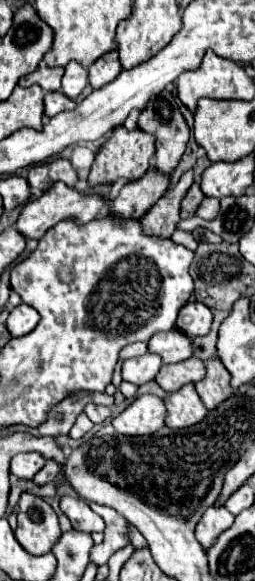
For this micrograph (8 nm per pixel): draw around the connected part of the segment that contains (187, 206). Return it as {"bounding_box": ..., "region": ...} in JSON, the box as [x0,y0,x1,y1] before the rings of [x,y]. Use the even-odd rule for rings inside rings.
{"bounding_box":[180,183,204,219],"region":[[[194,183],[194,185],[190,187],[190,191],[188,191],[188,195],[186,195],[184,201],[182,201],[180,217],[182,217],[182,219],[190,219],[190,217],[194,217],[194,213],[196,213],[196,209],[200,207],[202,199],[204,199],[204,197],[200,195],[200,185]]]}

